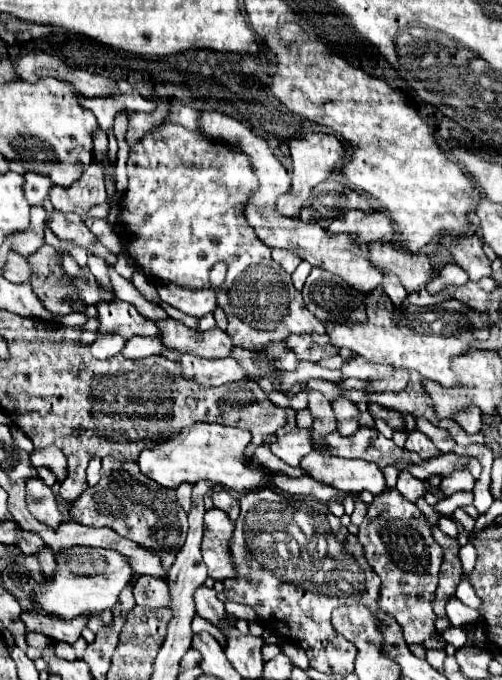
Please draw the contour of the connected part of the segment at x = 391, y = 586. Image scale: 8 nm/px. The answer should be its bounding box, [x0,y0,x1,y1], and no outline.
[358,520,442,644]

